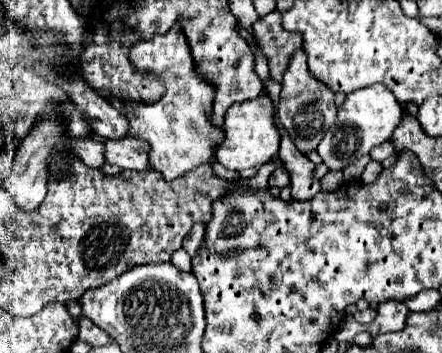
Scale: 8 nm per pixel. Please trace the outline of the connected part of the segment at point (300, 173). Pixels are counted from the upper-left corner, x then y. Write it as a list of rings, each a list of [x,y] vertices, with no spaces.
[[[279,127],[279,133],[283,135],[279,145],[279,159],[285,163],[285,169],[291,177],[291,197],[307,201],[321,191],[321,181],[315,179],[315,165],[305,155],[295,151],[295,145],[291,139],[287,139],[287,131],[283,131],[283,127]]]

